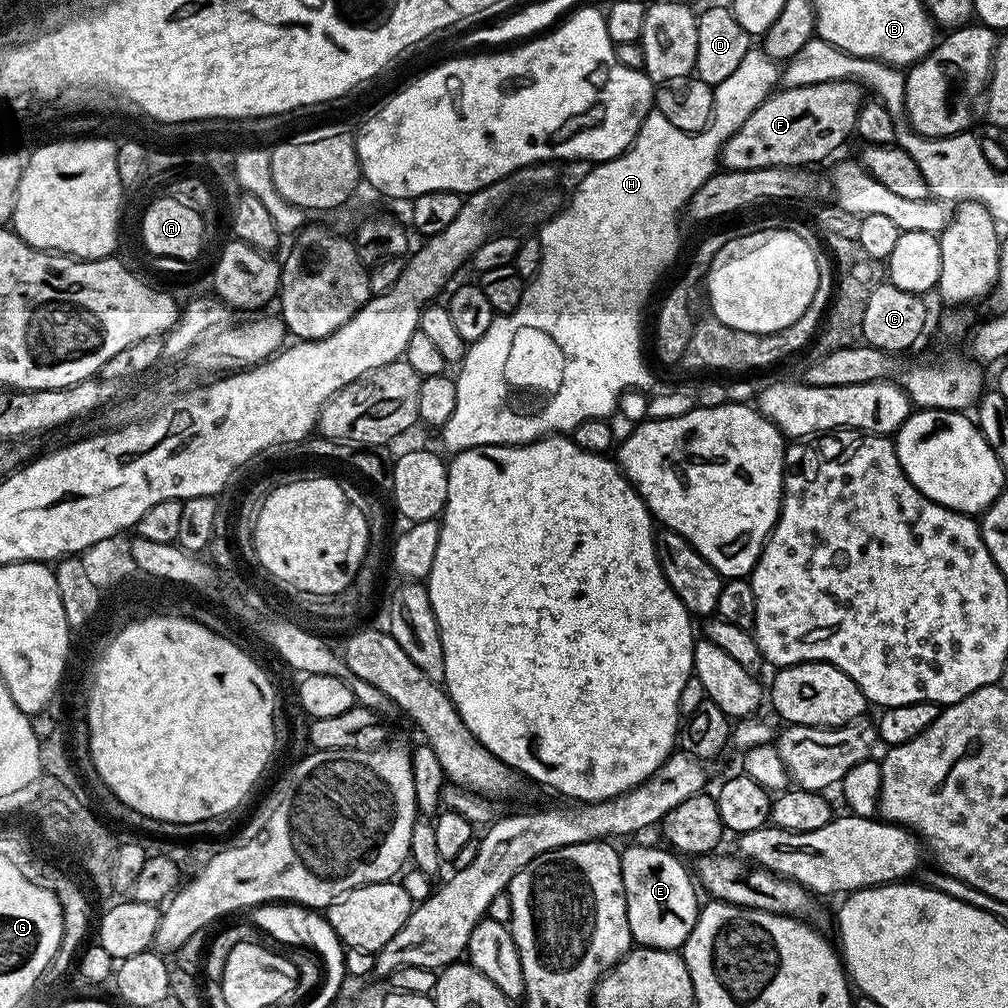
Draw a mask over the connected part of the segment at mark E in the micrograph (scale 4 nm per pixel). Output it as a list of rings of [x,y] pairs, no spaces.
[[[636,844],[633,848],[620,852],[628,921],[633,941],[637,945],[680,950],[683,949],[690,930],[694,930],[698,888],[693,873],[684,869],[683,862],[685,863],[675,851],[664,846],[647,848],[644,844]]]

